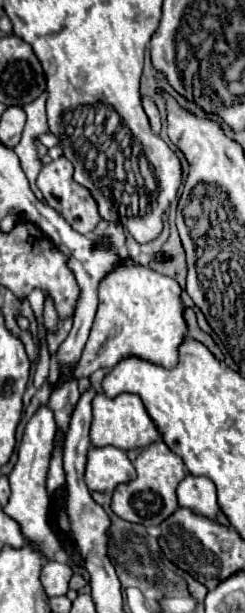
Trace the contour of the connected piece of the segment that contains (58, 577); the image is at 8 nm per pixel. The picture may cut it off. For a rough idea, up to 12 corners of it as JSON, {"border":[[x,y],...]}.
{"border":[[48,561],[40,575],[48,597],[66,595],[72,569]]}

